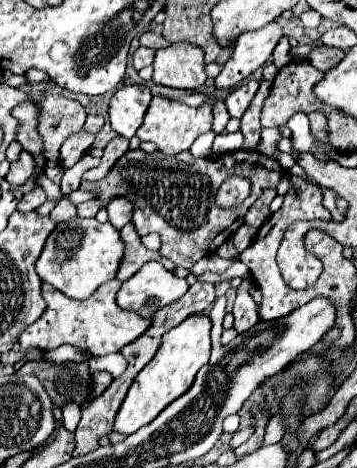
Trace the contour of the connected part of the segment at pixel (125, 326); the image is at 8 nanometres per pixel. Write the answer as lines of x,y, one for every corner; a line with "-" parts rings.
114,278
108,283
102,283
92,297
84,301
76,301
56,291
52,285
42,283
42,297
46,301
46,311
42,313
38,321
34,321
30,327
22,331
20,351
26,351
30,347
40,347
46,351
46,349
56,349
60,345
74,345
76,349
88,351
94,357
118,353
120,347
140,337
148,329
148,323
150,323
150,319
124,311
116,305
116,294
120,287
121,282

